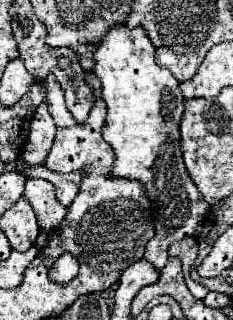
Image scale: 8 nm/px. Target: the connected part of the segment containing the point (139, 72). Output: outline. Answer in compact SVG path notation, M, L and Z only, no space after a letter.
M125 24L111 26L105 36L93 44L93 60L95 60L95 76L101 82L101 98L107 104L107 118L103 124L103 138L113 146L115 150L115 176L141 180L149 192L149 198L153 200L155 208L155 236L147 242L145 248L145 260L153 264L157 270L161 270L169 258L167 248L169 244L183 240L187 236L195 236L199 224L203 224L203 218L209 214L211 206L201 198L197 188L191 184L187 170L183 166L181 158L181 144L179 144L179 124L183 118L185 98L181 96L179 82L171 76L169 70L161 68L155 60L155 48L149 36L143 28L127 28Z

